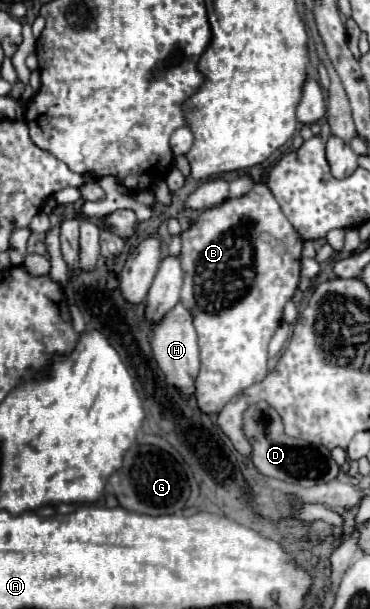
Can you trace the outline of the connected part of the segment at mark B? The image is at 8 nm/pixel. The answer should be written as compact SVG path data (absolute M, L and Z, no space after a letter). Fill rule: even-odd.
M258 182L254 184L244 196L240 198L232 198L232 200L226 200L224 204L220 206L214 206L214 208L208 208L204 210L194 222L192 226L180 234L182 238L182 270L184 270L184 286L182 286L182 294L180 294L180 302L192 312L192 318L194 318L194 328L198 332L198 344L200 344L200 360L202 360L202 368L200 368L200 374L196 378L196 400L198 400L198 406L202 412L206 414L218 414L222 410L222 406L226 406L228 400L232 400L236 394L240 394L242 390L250 388L252 384L260 382L266 374L268 374L268 342L270 338L274 336L276 328L280 326L280 320L282 320L282 310L286 306L286 302L294 296L296 288L298 288L298 280L300 280L300 256L302 256L302 246L304 246L304 240L302 236L294 230L294 226L286 220L286 216L282 214L280 210L280 204L276 202L274 194L270 192L270 188L264 184L264 182Z

